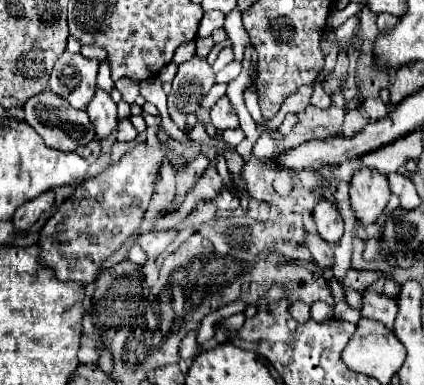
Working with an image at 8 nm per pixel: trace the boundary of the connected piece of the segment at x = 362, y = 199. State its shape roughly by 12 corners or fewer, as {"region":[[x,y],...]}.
{"region":[[359,167],[351,179],[351,207],[371,225],[389,201],[387,177]]}

